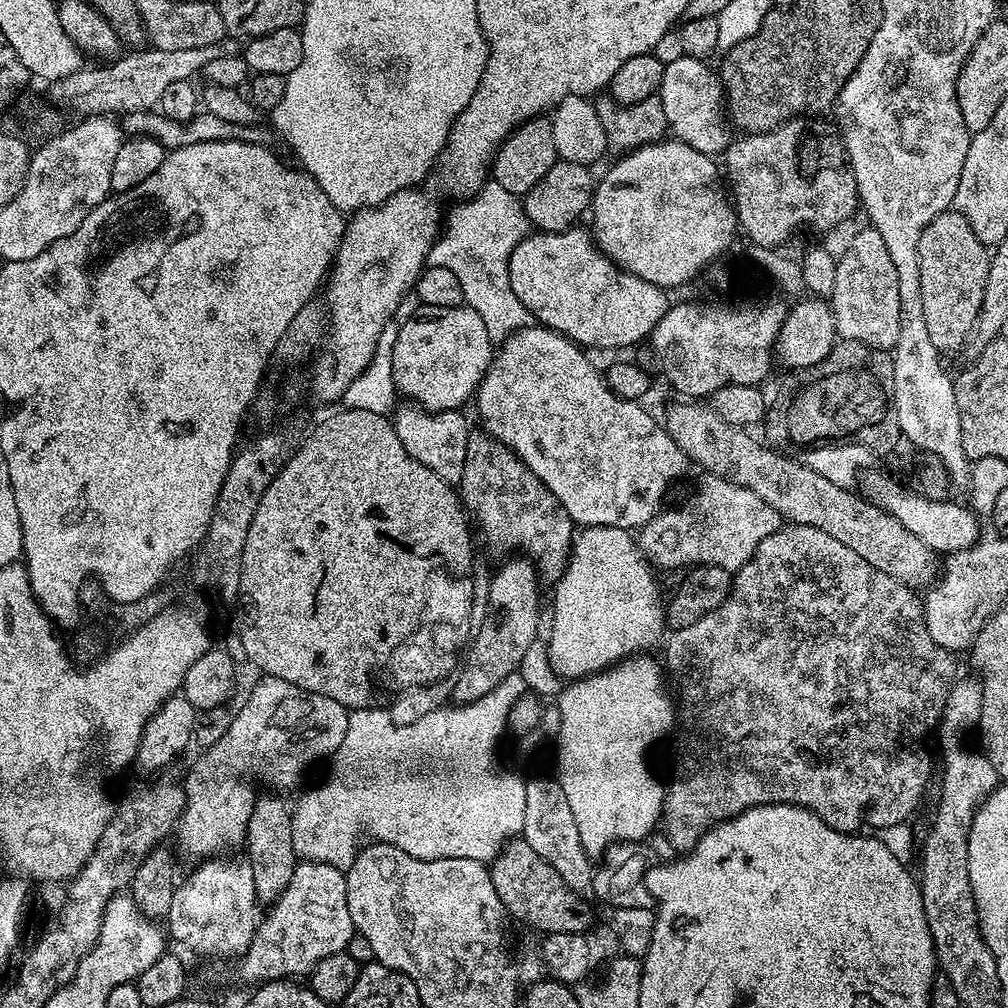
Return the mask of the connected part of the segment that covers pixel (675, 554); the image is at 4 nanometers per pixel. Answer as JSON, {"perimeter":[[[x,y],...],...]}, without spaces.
{"perimeter":[[[708,474],[703,478],[705,480],[697,482],[696,493],[685,504],[680,504],[677,508],[661,507],[656,516],[644,524],[642,551],[653,565],[661,564],[664,568],[683,569],[685,566],[713,564],[722,566],[726,571],[734,574],[754,554],[762,538],[774,534],[782,527],[782,516],[780,520],[779,514],[763,500],[760,492],[746,490],[746,486],[738,486],[720,476]]]}

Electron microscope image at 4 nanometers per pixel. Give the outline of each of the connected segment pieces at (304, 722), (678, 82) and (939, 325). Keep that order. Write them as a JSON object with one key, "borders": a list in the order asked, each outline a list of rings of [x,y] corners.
{"borders":[[[[264,676],[263,678],[260,678],[260,681],[257,682],[256,685],[252,688],[252,693],[249,694],[248,697],[244,700],[244,705],[241,706],[240,709],[236,712],[236,717],[233,718],[232,721],[228,724],[228,729],[225,730],[224,733],[221,734],[220,737],[217,738],[216,744],[212,744],[209,746],[208,749],[205,750],[204,753],[201,754],[200,757],[197,758],[196,761],[192,764],[192,769],[188,772],[188,777],[184,778],[182,780],[182,783],[184,785],[184,808],[180,811],[180,818],[176,821],[176,827],[174,829],[174,841],[176,840],[175,847],[178,849],[180,847],[180,852],[184,856],[189,856],[190,859],[192,859],[192,862],[203,862],[209,858],[216,858],[219,857],[221,854],[227,853],[224,852],[227,850],[227,848],[232,848],[235,846],[235,844],[243,845],[245,843],[246,837],[248,835],[248,823],[250,822],[250,814],[254,810],[254,802],[256,801],[256,797],[258,795],[258,789],[256,789],[256,784],[265,784],[265,789],[268,790],[280,790],[276,788],[292,788],[295,786],[296,783],[300,780],[300,775],[303,774],[304,771],[307,770],[308,764],[312,764],[315,762],[315,760],[321,760],[321,762],[327,761],[331,756],[335,754],[335,752],[338,750],[338,746],[342,746],[342,738],[346,738],[346,726],[348,725],[348,713],[349,709],[346,709],[342,706],[342,702],[334,702],[334,698],[326,698],[322,694],[314,694],[310,690],[302,690],[302,686],[294,686],[294,682],[282,682],[282,678],[274,678],[273,676]]],[[[683,56],[666,65],[663,81],[658,91],[663,110],[666,112],[671,133],[707,156],[723,155],[730,143],[724,128],[726,124],[725,91],[719,75],[708,68],[705,61]]],[[[949,210],[938,214],[929,222],[926,230],[922,230],[922,238],[918,242],[922,318],[926,318],[926,334],[930,334],[930,342],[934,342],[934,346],[941,354],[956,352],[964,343],[969,343],[972,327],[976,325],[982,308],[989,259],[989,249],[971,230],[970,222],[958,211]]]]}

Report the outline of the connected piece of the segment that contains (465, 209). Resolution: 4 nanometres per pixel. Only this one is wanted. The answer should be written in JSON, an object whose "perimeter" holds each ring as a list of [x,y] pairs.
{"perimeter":[[[489,179],[473,196],[461,199],[452,213],[447,213],[442,231],[428,251],[427,263],[442,266],[458,278],[464,295],[463,303],[473,308],[486,322],[486,334],[493,342],[502,342],[520,328],[529,327],[526,306],[518,302],[518,294],[510,286],[508,263],[510,254],[520,245],[530,225],[521,197],[510,194],[506,186]]]}

